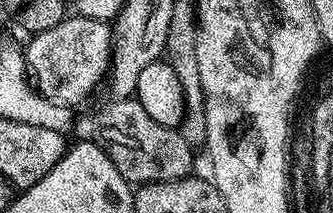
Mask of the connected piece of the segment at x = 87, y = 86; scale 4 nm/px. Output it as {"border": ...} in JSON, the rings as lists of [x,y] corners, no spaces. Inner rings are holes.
{"border":[[[66,16],[47,31],[39,31],[24,47],[25,68],[35,89],[52,102],[81,102],[97,85],[106,81],[113,65],[113,27],[108,21]]]}

